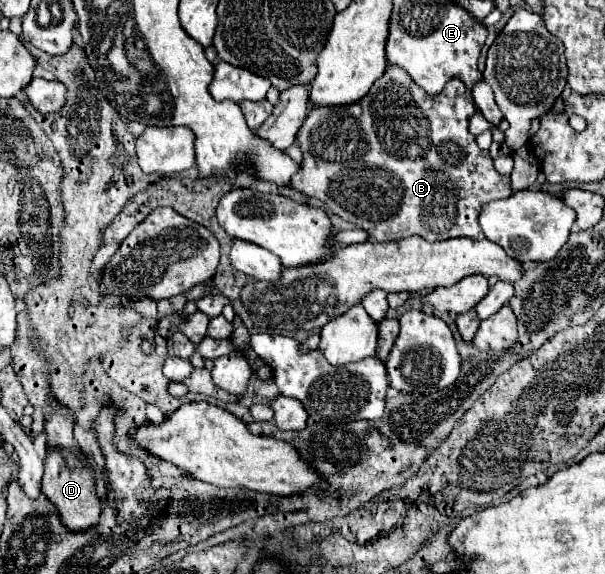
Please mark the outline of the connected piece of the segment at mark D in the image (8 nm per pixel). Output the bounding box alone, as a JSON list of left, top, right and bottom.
[41,450,101,530]

